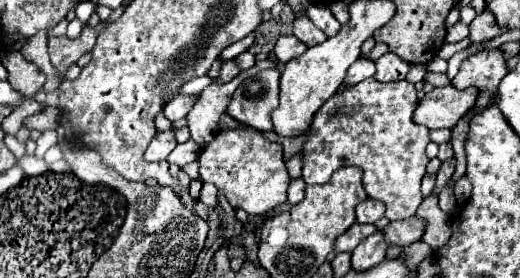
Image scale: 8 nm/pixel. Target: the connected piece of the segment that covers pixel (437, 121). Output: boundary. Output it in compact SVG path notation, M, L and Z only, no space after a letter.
M454 86L434 88L418 102L412 120L430 130L438 128L452 130L456 122L476 104L476 98L478 98L476 88L466 90L456 90Z

